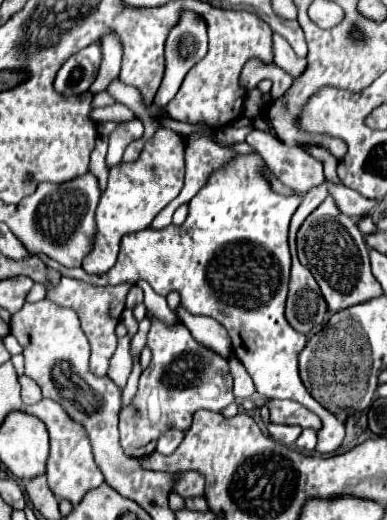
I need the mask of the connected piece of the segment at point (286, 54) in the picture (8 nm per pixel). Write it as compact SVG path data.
M273 33L273 57L275 65L285 69L289 75L297 77L305 69L305 59L299 59L285 37L279 37L279 33Z

